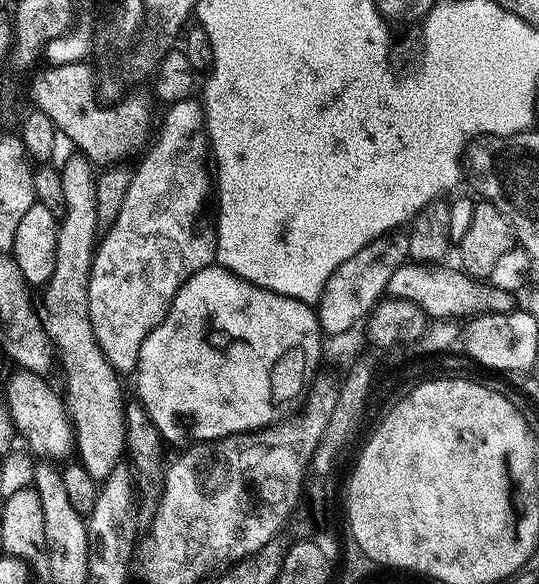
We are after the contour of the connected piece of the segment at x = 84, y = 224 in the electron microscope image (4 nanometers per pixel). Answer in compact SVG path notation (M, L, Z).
M74 155L58 169L65 196L65 216L59 220L55 265L53 274L42 289L41 312L47 335L67 371L65 403L71 426L75 429L78 459L96 482L102 482L118 469L115 467L119 459L122 456L124 459L127 452L127 413L120 373L109 366L93 334L89 318L91 263L95 261L97 233L101 228L101 201L95 196L97 172L86 156Z

